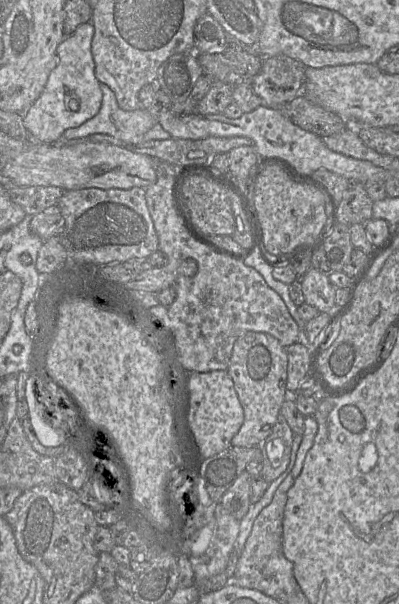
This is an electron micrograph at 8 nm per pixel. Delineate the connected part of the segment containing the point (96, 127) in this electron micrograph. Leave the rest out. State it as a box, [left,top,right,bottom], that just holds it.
[61,83,158,145]

